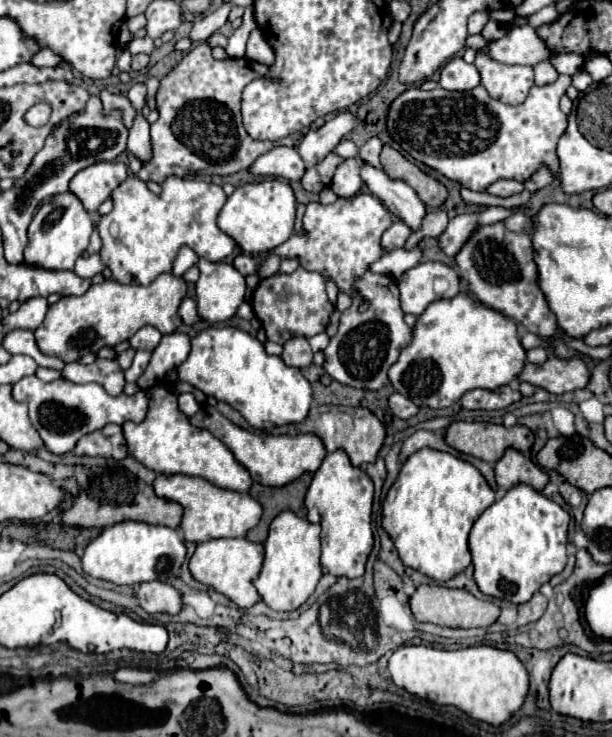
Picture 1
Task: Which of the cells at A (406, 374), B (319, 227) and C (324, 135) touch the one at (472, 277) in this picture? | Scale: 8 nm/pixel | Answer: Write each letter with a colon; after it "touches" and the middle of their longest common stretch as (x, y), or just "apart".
A: touches (497, 310)
B: apart
C: apart

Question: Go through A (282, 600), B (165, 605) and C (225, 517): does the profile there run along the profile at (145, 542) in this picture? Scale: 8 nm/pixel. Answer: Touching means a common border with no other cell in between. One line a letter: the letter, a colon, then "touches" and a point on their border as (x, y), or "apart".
A: apart
B: touches (153, 580)
C: touches (180, 535)

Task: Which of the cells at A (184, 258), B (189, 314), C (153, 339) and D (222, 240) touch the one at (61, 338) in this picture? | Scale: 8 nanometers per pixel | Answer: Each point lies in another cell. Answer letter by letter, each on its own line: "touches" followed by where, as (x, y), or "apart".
A: touches (175, 275)
B: touches (178, 308)
C: touches (145, 325)
D: touches (140, 284)

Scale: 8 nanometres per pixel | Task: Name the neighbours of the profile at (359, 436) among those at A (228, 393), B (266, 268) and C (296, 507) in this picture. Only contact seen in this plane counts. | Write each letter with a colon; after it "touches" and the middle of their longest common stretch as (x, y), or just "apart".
A: touches (306, 416)
B: apart
C: apart

